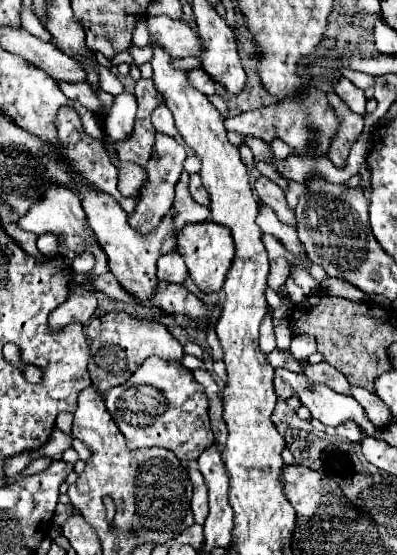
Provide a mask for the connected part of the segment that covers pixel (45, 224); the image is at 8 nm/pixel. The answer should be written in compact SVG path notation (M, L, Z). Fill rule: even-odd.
M51 182L47 188L43 188L39 202L35 202L35 204L29 208L29 212L27 212L17 224L19 224L23 230L29 230L29 232L33 232L33 234L37 234L37 236L39 236L39 234L47 234L47 232L51 232L51 234L55 234L55 236L63 236L63 238L65 238L65 246L67 246L71 252L75 252L75 254L81 254L81 252L85 252L85 250L91 250L91 252L95 254L95 268L93 268L91 273L77 273L75 275L77 285L84 285L89 279L97 277L103 274L103 272L109 272L107 258L105 258L101 246L97 244L95 234L87 228L87 216L85 216L83 208L81 208L81 202L79 202L77 194L71 192L67 186L63 186L63 184L59 184L59 182Z

